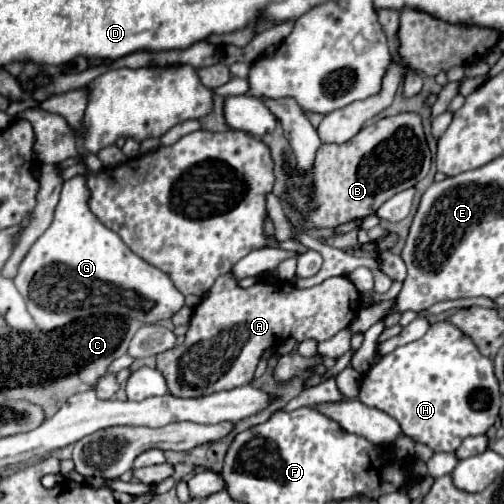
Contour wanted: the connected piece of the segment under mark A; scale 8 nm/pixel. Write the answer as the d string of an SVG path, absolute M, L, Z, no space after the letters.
M225 274L215 280L213 288L193 308L185 342L157 354L157 370L161 370L161 374L165 376L169 392L179 398L197 398L221 390L231 390L253 380L253 372L265 350L281 346L281 342L287 338L295 338L297 342L303 342L307 338L313 338L317 342L327 340L339 330L347 328L351 324L351 318L357 316L357 310L359 292L349 276L333 276L313 288L301 290L291 282L257 282L251 288L241 288L239 280L233 280L233 276Z

